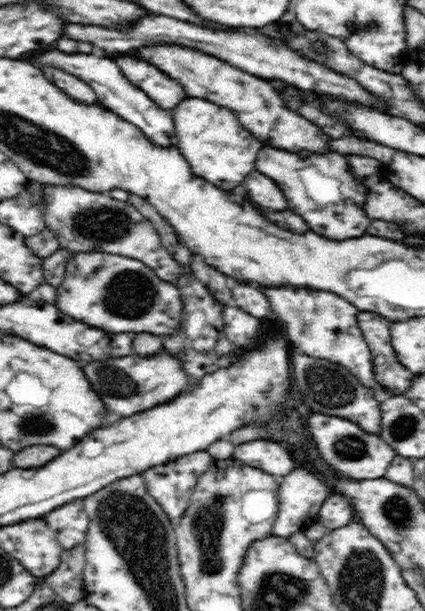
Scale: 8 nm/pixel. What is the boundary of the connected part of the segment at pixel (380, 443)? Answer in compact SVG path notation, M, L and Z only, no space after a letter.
M312 415L306 423L309 435L316 439L316 449L320 456L331 464L336 471L344 472L344 476L352 479L378 479L384 477L392 459L397 455L396 450L388 444L381 434L372 434L362 430L356 422L342 416Z

